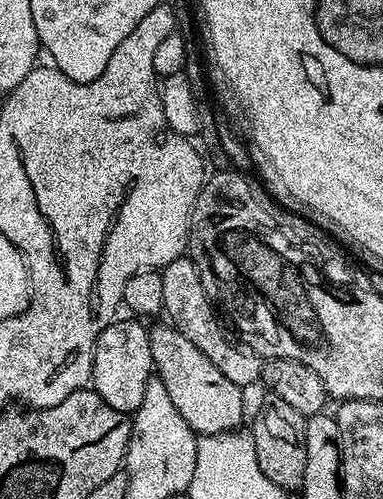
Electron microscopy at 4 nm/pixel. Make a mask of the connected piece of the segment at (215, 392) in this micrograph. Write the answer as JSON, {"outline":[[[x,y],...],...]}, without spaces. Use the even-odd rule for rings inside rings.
{"outline":[[[163,324],[150,329],[149,350],[155,363],[153,372],[161,382],[165,382],[165,390],[169,390],[169,399],[173,406],[177,406],[181,418],[185,418],[185,422],[189,422],[191,429],[199,436],[216,436],[222,432],[236,431],[243,420],[244,389],[229,382],[229,378],[225,378],[225,374],[221,374],[221,370],[217,370],[217,366],[213,366],[213,362],[209,362],[209,358],[205,358],[205,354],[201,354],[193,342],[189,342],[189,338],[185,338],[173,326]]]}

